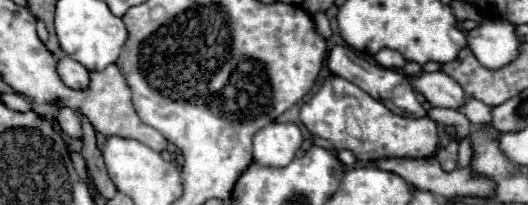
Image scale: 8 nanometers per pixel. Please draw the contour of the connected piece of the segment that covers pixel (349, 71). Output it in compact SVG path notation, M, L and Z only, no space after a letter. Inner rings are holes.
M334 45L330 51L328 51L328 59L326 59L326 65L332 73L356 83L360 89L364 89L368 95L372 95L376 101L380 101L382 105L386 105L392 113L396 115L404 115L404 117L426 117L426 111L424 107L418 103L416 99L416 93L414 89L410 87L410 79L400 73L400 71L394 71L394 69L384 69L364 57L360 57L358 53L354 53L354 49L350 47L344 47L344 45Z

